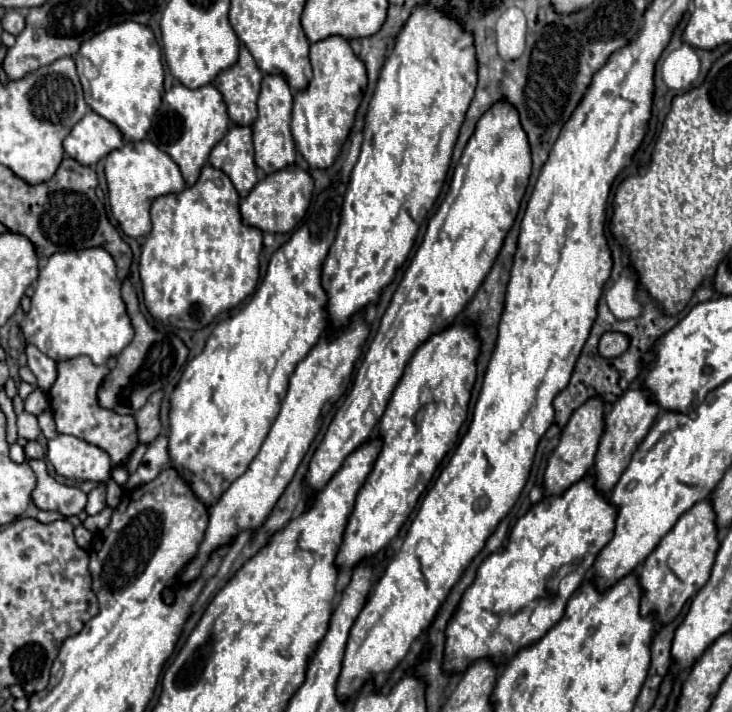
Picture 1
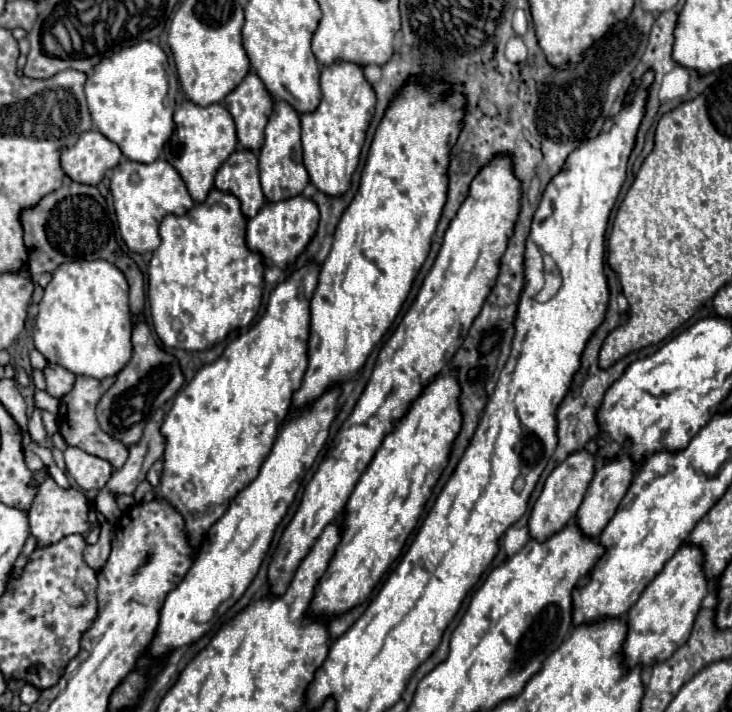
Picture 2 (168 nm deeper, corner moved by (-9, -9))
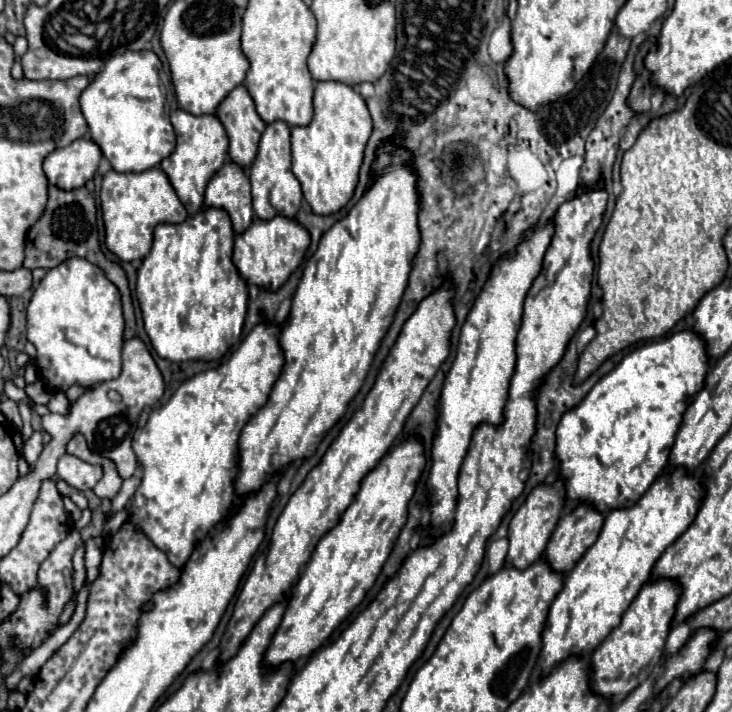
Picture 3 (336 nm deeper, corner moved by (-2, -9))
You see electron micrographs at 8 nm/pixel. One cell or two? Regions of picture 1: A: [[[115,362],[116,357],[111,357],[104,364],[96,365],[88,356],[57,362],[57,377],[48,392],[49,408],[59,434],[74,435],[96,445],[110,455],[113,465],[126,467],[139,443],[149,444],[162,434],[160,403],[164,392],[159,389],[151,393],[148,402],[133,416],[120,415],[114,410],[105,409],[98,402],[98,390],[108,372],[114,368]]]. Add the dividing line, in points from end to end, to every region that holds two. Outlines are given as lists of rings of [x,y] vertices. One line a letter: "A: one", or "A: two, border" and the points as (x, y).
A: two, border (133, 415), (134, 422), (137, 425), (137, 439), (139, 442)

